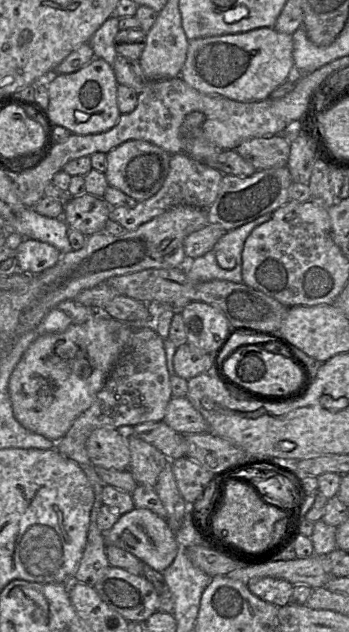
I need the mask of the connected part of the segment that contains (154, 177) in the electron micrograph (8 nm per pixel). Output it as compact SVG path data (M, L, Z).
M129 140L109 151L105 176L109 186L141 202L154 196L162 187L169 171L170 153L142 140Z

